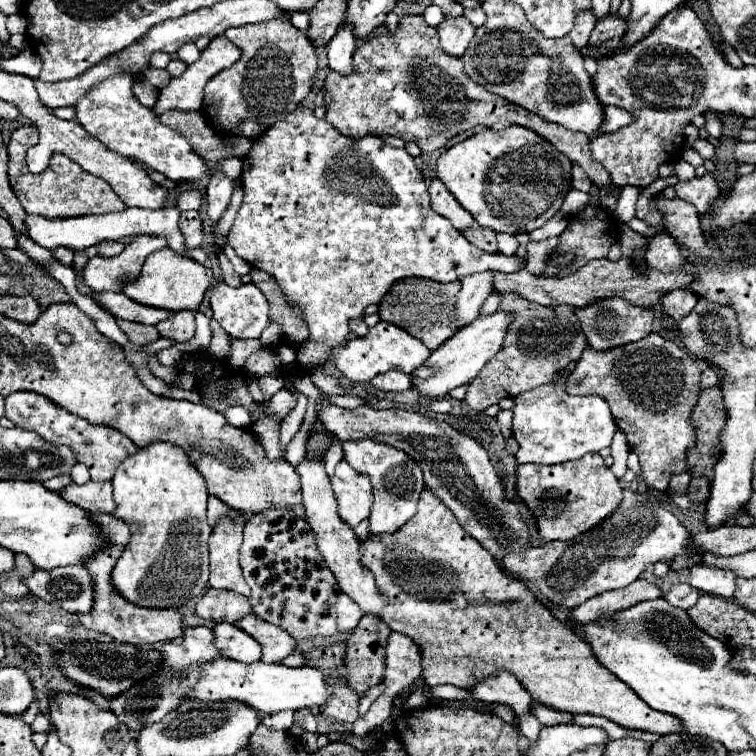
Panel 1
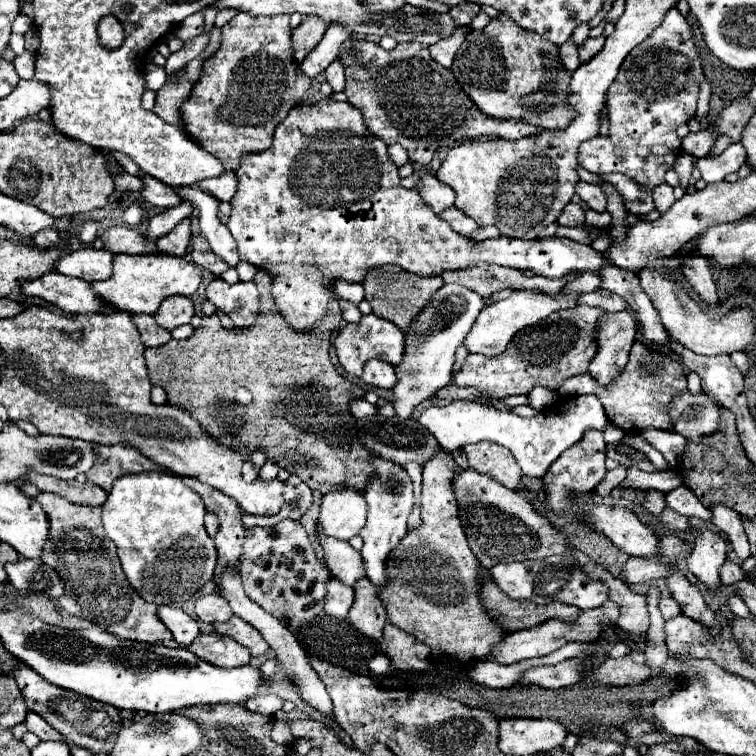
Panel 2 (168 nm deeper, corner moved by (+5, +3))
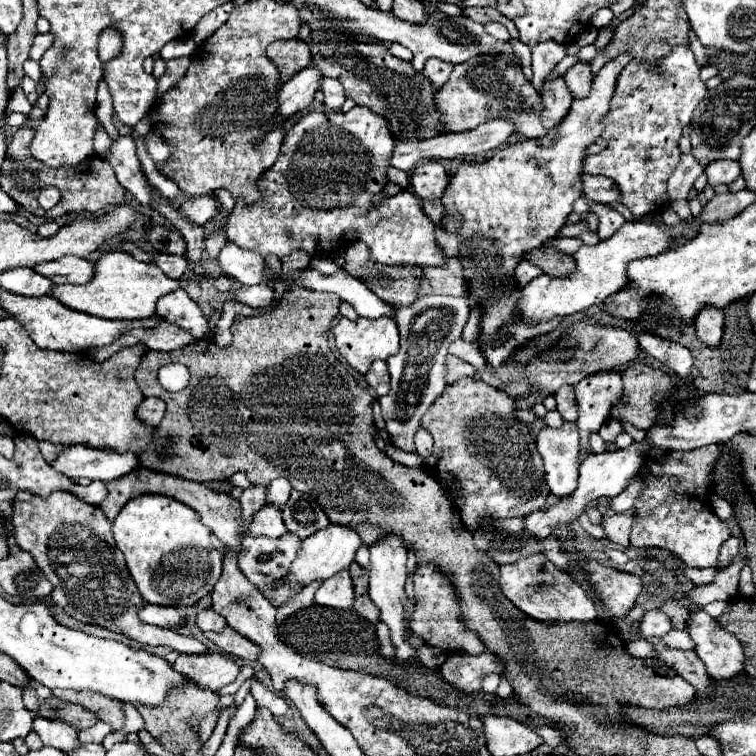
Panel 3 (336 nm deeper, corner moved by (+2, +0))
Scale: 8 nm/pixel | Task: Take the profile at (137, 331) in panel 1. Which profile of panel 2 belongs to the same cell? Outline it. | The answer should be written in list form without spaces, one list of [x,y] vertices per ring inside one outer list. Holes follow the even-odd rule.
[[[133,316],[133,320],[141,332],[145,346],[163,346],[171,340],[171,332],[161,328],[153,316]]]

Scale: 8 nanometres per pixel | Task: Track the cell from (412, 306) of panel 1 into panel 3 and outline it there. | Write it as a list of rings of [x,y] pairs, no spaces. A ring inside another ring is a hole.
[[[362,241],[348,247],[344,269],[352,277],[360,279],[380,299],[386,299],[394,311],[422,297],[418,295],[418,279],[422,279],[420,271],[412,271],[412,267],[388,267],[374,263]]]

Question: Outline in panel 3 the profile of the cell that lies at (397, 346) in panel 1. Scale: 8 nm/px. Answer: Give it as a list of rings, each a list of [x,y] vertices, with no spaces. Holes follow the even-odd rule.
[[[340,317],[338,325],[334,327],[334,339],[336,339],[336,349],[348,361],[348,365],[364,375],[376,359],[386,361],[390,355],[398,353],[400,335],[398,335],[398,327],[392,317],[390,319],[386,319],[386,317],[382,317],[382,319],[358,317],[358,321],[348,321],[346,317]]]

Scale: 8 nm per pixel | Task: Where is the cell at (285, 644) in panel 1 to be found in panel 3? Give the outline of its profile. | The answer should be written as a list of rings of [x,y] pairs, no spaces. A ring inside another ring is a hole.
[[[226,627],[220,633],[206,633],[206,637],[210,641],[214,641],[224,653],[234,655],[242,661],[256,661],[258,659],[258,647],[254,647],[254,643],[250,643],[250,639],[246,639],[244,635],[238,635],[232,627]]]

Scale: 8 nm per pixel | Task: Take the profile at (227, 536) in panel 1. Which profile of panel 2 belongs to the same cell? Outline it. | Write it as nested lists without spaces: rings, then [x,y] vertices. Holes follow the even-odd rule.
[[[227,572],[227,576],[223,576],[223,588],[219,590],[219,594],[223,594],[223,598],[227,598],[227,602],[231,604],[231,610],[233,610],[239,618],[243,618],[247,624],[251,624],[253,628],[257,628],[259,634],[267,640],[267,644],[271,644],[271,650],[275,652],[275,658],[281,662],[281,666],[283,666],[283,670],[287,672],[287,676],[293,678],[293,684],[299,688],[299,696],[303,698],[303,702],[307,702],[313,710],[321,712],[323,716],[333,718],[333,708],[331,708],[333,704],[331,704],[331,698],[329,698],[329,694],[327,694],[323,682],[319,680],[319,676],[317,676],[315,670],[311,668],[309,658],[307,658],[303,646],[295,640],[295,636],[293,636],[275,616],[267,614],[259,604],[255,604],[253,600],[247,598],[247,594],[243,592],[243,584],[241,584],[239,576],[235,576],[235,572]]]

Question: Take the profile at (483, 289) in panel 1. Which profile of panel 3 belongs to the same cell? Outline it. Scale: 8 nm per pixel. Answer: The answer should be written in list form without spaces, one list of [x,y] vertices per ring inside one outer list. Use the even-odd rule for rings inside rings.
[[[426,295],[414,301],[410,307],[396,311],[394,321],[400,329],[400,351],[390,357],[390,393],[380,397],[386,431],[392,443],[404,451],[414,451],[414,433],[422,415],[446,389],[446,355],[450,343],[462,337],[462,329],[468,321],[470,305],[464,297]]]

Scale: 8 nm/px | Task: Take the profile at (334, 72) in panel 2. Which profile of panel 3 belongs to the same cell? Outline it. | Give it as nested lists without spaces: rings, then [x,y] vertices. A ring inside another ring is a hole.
[[[322,79],[320,89],[324,91],[324,103],[330,109],[338,111],[340,105],[344,103],[344,99],[346,99],[346,93],[342,91],[342,83],[338,83],[338,79]]]

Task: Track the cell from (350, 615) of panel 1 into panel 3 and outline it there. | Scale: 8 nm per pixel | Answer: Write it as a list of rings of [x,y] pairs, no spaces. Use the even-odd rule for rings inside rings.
[[[340,571],[338,575],[326,579],[316,591],[316,603],[332,609],[350,609],[354,603],[354,585],[348,571]]]

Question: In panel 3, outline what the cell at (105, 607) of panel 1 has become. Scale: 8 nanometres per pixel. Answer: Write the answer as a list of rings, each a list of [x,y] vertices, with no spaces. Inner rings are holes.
[[[54,491],[46,501],[32,497],[28,503],[14,503],[12,525],[18,547],[28,551],[50,583],[54,583],[54,591],[50,593],[52,603],[62,607],[74,619],[102,625],[142,645],[168,645],[180,653],[208,651],[208,647],[194,637],[180,635],[172,629],[154,627],[138,619],[138,611],[146,605],[146,601],[126,569],[124,555],[112,537],[112,523],[106,519],[100,507],[82,503],[70,493]]]

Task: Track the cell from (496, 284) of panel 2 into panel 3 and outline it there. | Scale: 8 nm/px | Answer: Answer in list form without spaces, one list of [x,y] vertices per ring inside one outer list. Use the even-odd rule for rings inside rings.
[[[450,259],[446,267],[426,267],[422,275],[422,295],[466,297],[466,279],[462,279],[462,263]]]

